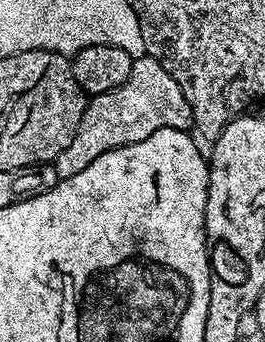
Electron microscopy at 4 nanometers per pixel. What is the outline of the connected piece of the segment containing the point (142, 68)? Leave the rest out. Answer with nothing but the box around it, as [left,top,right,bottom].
[53,57,192,178]

